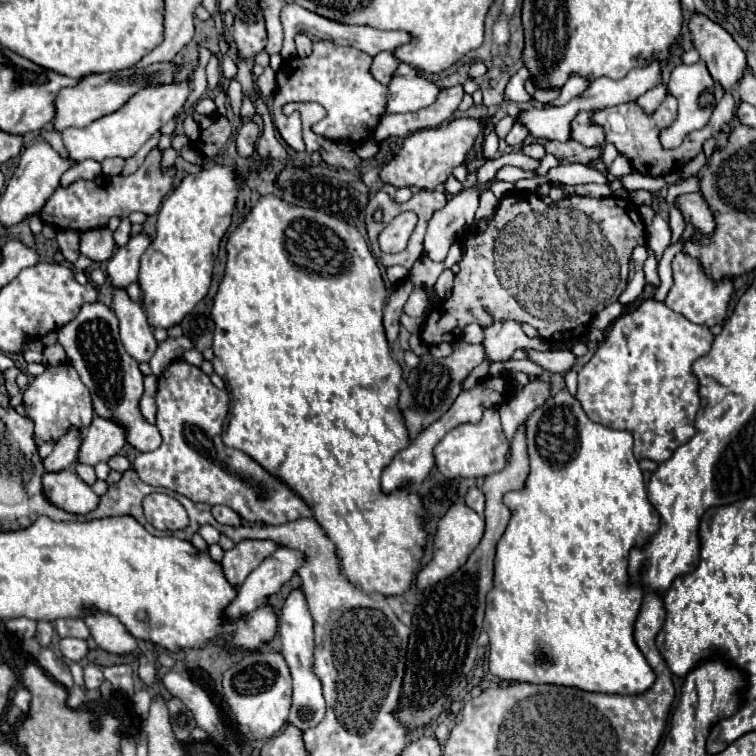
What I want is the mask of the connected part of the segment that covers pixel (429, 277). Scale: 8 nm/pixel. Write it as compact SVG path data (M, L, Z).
M458 243L452 245L452 253L442 263L436 263L436 261L432 261L424 255L424 257L420 257L420 261L414 263L414 267L410 269L408 279L418 287L432 287L436 283L436 279L440 277L440 273L450 269L454 263L458 263L460 257L462 257L462 249L460 249Z

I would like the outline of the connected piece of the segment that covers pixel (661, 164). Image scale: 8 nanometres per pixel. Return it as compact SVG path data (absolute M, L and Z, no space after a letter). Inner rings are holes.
M724 93L722 101L714 109L714 115L712 115L710 123L704 129L686 135L680 147L676 147L676 149L664 149L662 143L660 143L660 131L666 129L666 127L670 127L676 121L677 108L677 99L674 99L672 95L666 95L666 99L662 101L662 105L658 107L658 111L652 117L648 117L634 101L630 101L630 103L624 103L624 105L616 105L612 109L602 109L600 113L592 113L592 121L596 121L598 125L604 127L604 131L606 131L606 143L614 143L616 149L620 153L624 153L624 157L630 161L630 165L638 173L660 177L660 175L674 173L674 171L682 169L690 159L694 159L702 151L704 141L710 139L710 137L716 139L714 151L722 151L726 147L726 143L728 143L728 135L722 131L722 127L726 123L732 123L734 121L734 113L736 113L736 103L734 103L732 95Z

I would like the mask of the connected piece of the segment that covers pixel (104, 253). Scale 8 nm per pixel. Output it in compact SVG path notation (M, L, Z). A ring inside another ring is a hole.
M108 227L90 229L84 233L84 241L80 241L80 253L90 257L92 261L108 261L116 249L112 231Z

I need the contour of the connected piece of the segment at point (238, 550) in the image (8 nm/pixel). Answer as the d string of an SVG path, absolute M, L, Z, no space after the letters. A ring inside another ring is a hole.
M242 541L234 549L224 553L222 571L230 585L240 587L252 569L260 565L264 557L270 557L280 545L276 541Z

